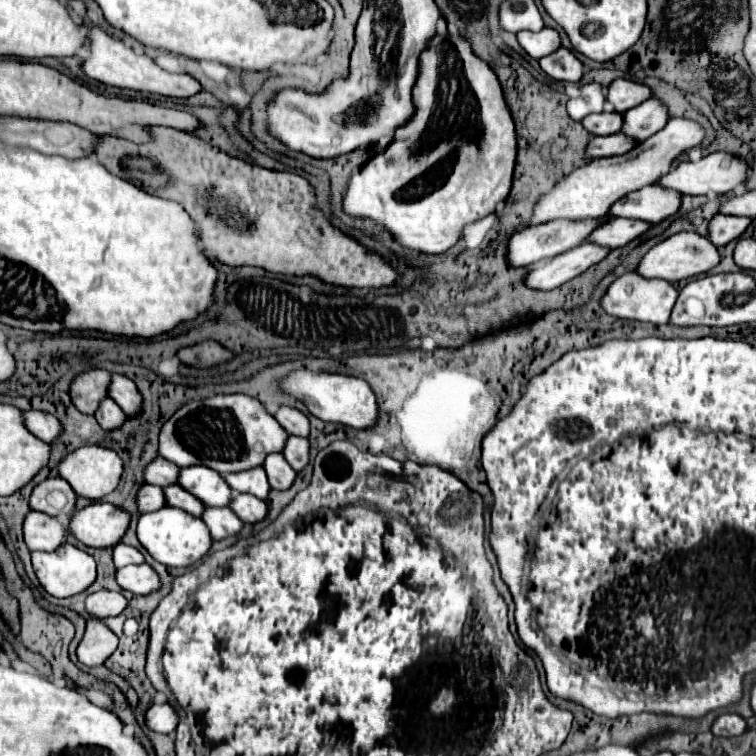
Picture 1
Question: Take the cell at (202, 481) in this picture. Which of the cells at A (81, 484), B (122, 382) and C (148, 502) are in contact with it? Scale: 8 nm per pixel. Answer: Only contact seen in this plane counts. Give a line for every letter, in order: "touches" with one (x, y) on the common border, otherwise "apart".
A: apart
B: apart
C: apart

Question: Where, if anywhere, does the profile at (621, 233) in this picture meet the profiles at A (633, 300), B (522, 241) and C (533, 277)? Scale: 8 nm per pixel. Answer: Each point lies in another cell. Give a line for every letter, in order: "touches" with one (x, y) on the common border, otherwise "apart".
A: apart
B: touches (597, 226)
C: touches (599, 244)

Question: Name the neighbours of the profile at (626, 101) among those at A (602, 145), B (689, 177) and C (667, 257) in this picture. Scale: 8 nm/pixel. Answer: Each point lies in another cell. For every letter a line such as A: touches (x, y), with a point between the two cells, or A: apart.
A: apart
B: apart
C: apart

